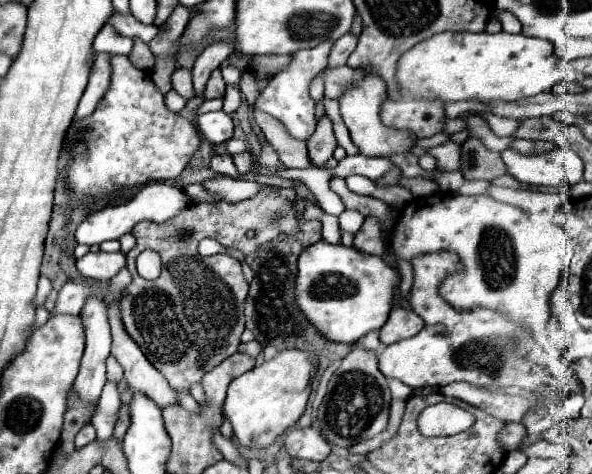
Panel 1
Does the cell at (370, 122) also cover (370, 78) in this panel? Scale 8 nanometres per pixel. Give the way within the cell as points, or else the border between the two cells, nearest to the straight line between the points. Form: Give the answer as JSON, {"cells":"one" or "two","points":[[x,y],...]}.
{"cells":"one","points":[[370,100]]}

